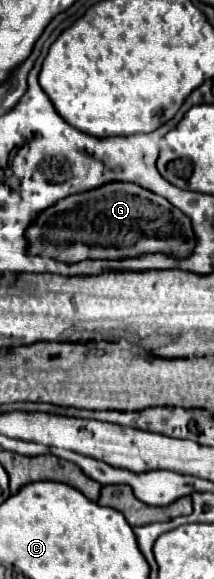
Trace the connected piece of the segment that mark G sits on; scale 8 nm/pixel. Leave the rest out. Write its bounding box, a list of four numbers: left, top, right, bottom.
[24,181,196,265]

